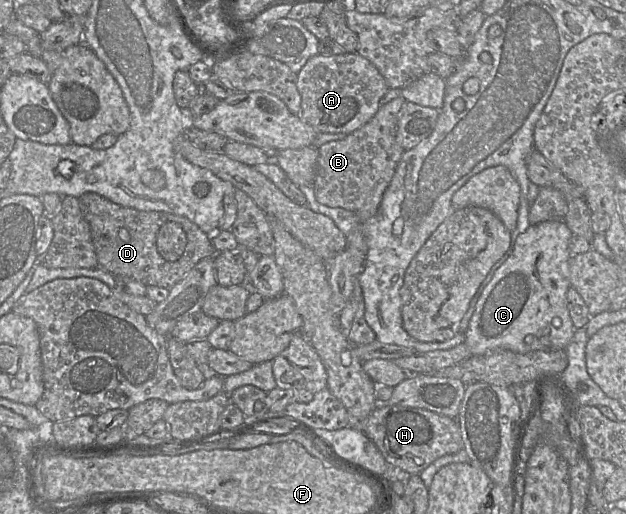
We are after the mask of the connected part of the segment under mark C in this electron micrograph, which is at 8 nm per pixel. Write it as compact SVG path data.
M545 221L530 225L524 233L519 234L512 254L496 270L478 299L465 332L465 344L470 350L470 356L485 355L496 350L525 354L536 350L566 349L576 330L567 304L567 292L571 286L569 243L572 236L565 221Z

